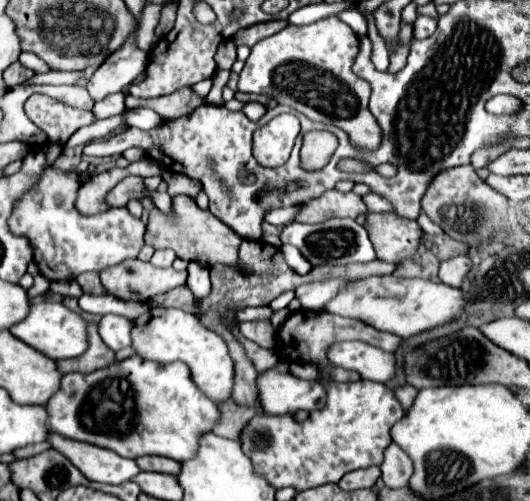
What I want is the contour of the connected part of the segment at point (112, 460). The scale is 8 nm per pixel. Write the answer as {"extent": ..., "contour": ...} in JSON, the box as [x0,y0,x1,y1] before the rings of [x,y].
{"extent":[46,432,140,484],"contour":[[[48,432],[46,442],[56,452],[66,456],[76,468],[80,468],[80,472],[88,480],[94,480],[94,482],[122,484],[122,482],[134,478],[136,472],[140,472],[140,468],[136,466],[134,460],[122,458],[116,452],[100,448],[100,446],[68,440],[56,432]]]}

